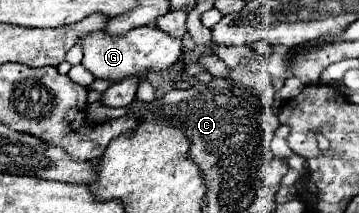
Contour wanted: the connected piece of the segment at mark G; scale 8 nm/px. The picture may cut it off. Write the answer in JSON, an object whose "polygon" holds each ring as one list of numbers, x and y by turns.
{"polygon":[[148,24,148,26,134,28,126,32,124,36,110,36,110,34,104,34,104,30,90,32,90,34,84,34,78,40,78,44,82,46,82,52,84,52,82,66,88,72,92,72,96,78,108,78,108,80,118,82,132,74,144,76,146,72,156,72,156,70,172,66,180,58,182,42,158,30,154,24]]}

